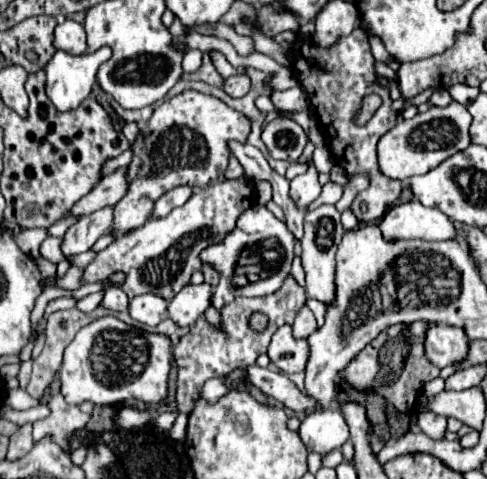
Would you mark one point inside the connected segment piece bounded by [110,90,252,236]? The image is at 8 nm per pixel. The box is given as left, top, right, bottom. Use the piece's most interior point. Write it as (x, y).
(186, 141)

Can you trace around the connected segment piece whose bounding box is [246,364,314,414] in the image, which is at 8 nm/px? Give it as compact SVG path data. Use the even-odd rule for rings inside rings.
M258 364L248 366L246 372L248 372L248 380L258 390L262 390L266 396L274 396L278 402L282 402L290 410L296 410L302 414L306 408L314 406L314 400L306 396L304 392L300 392L284 374L272 372L268 368L260 368Z

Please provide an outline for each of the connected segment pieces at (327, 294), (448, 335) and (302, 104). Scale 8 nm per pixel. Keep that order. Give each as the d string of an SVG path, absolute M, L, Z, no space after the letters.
M320 206L308 210L304 216L304 238L302 238L302 266L306 272L306 292L320 302L334 300L334 254L344 236L344 226L340 222L340 212L336 206Z
M432 326L428 328L428 336L424 340L424 350L428 360L438 368L448 364L456 364L466 358L468 352L468 336L462 328L454 326Z
M294 86L288 90L272 90L272 104L280 112L292 112L292 110L308 110L308 94L302 86Z

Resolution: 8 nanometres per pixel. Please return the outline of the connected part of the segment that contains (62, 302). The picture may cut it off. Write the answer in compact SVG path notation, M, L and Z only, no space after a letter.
M58 298L58 300L52 300L48 306L46 306L46 310L44 310L44 316L42 318L46 318L46 316L50 316L52 312L56 312L56 310L66 310L66 308L74 308L74 298Z

